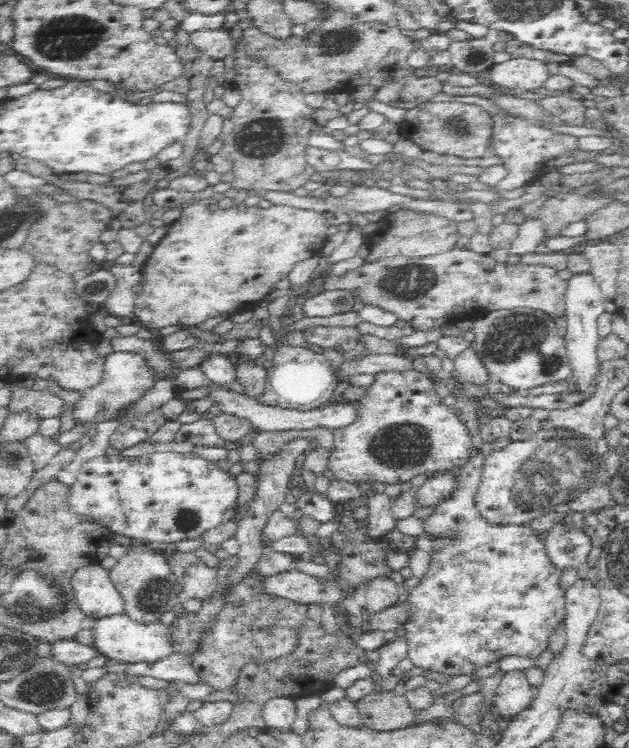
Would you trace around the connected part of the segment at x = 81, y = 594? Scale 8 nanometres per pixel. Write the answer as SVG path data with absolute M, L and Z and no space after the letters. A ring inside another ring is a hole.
M100 563L75 570L69 585L75 604L89 621L123 612L124 601Z

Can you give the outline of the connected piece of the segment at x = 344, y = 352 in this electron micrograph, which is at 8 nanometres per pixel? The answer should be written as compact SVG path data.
M313 325L306 326L301 332L308 344L331 348L342 356L345 364L354 364L370 354L368 343L366 343L366 334L362 333L358 327Z

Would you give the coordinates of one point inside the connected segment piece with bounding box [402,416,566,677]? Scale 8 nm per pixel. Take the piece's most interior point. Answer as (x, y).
(491, 591)

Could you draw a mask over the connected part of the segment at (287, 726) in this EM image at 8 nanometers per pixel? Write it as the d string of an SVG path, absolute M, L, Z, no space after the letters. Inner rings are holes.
M272 698L263 707L262 717L267 729L290 732L297 718L297 704L288 698Z

